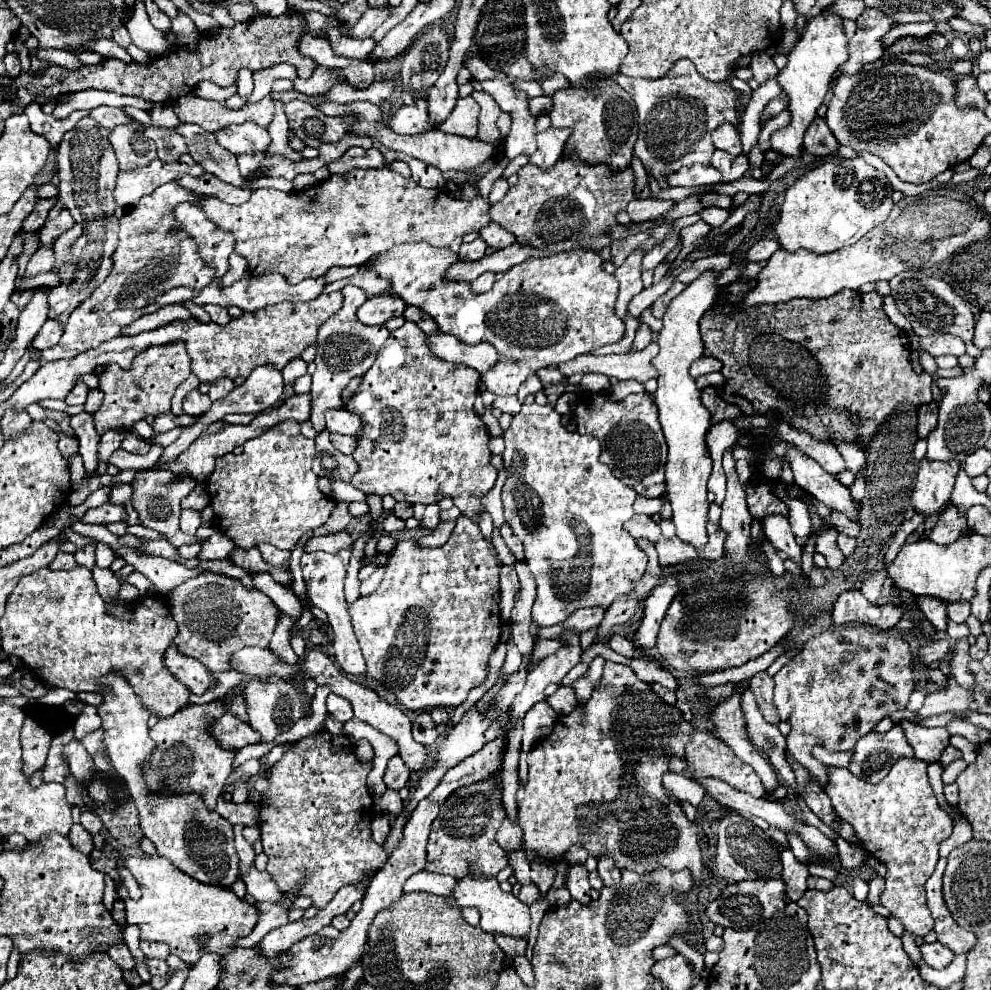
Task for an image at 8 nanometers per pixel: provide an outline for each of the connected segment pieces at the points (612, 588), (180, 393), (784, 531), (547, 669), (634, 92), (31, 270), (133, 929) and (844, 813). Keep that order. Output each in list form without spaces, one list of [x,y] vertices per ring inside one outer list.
[[[538,403],[522,405],[512,425],[504,431],[504,441],[506,449],[502,457],[508,477],[502,487],[504,517],[514,535],[522,541],[528,569],[538,585],[532,607],[532,637],[536,637],[536,627],[562,623],[582,607],[608,609],[618,597],[632,595],[648,563],[646,553],[622,527],[624,521],[634,515],[632,503],[636,493],[628,485],[622,485],[608,465],[598,461],[600,441],[596,437],[584,437],[578,431],[566,431],[560,423],[560,415],[550,405]]]
[[[190,375],[190,377],[176,389],[176,393],[174,393],[174,397],[172,397],[172,413],[174,413],[174,415],[182,413],[182,411],[178,411],[178,401],[184,401],[184,395],[188,395],[192,389],[198,389],[198,385],[200,385],[198,377]]]
[[[770,515],[770,517],[764,519],[762,529],[764,529],[766,537],[770,539],[770,543],[776,549],[784,551],[796,565],[802,565],[802,549],[796,543],[796,537],[794,537],[792,527],[786,521],[786,517],[782,517],[782,515]]]
[[[566,631],[566,633],[562,635],[562,639],[564,639],[564,641],[568,641],[568,645],[566,645],[564,649],[560,649],[558,653],[554,653],[554,655],[546,657],[544,661],[540,661],[540,663],[538,663],[538,665],[536,665],[536,667],[528,673],[522,693],[520,693],[520,695],[514,699],[514,703],[510,705],[508,719],[506,719],[506,721],[494,721],[494,725],[490,725],[490,729],[486,731],[486,741],[492,741],[494,737],[508,737],[510,727],[512,727],[512,725],[516,725],[518,721],[522,721],[522,719],[524,719],[524,715],[526,715],[526,711],[528,711],[534,703],[538,703],[538,701],[544,701],[544,699],[546,699],[546,697],[544,697],[544,689],[546,689],[546,685],[550,685],[550,683],[560,683],[560,681],[564,679],[564,675],[566,675],[566,673],[568,673],[574,665],[578,665],[578,663],[580,663],[582,649],[580,649],[580,643],[578,643],[578,633],[574,633],[574,631]]]
[[[680,59],[660,79],[634,79],[620,75],[616,83],[630,93],[638,109],[640,133],[634,145],[634,155],[656,179],[660,189],[670,189],[664,177],[670,177],[670,173],[680,167],[694,163],[710,165],[710,157],[716,149],[712,143],[712,131],[722,123],[738,125],[742,117],[738,113],[740,93],[728,81],[710,81],[702,77],[686,59]]]
[[[38,249],[34,255],[32,255],[32,259],[30,259],[30,263],[28,263],[28,267],[26,267],[26,273],[24,273],[24,277],[22,277],[22,281],[28,281],[28,279],[32,279],[32,277],[36,277],[38,273],[46,273],[46,271],[50,271],[54,267],[54,253],[50,251],[50,249]]]
[[[126,925],[124,929],[124,939],[126,939],[126,945],[130,949],[130,953],[142,953],[138,943],[140,943],[140,937],[138,937],[138,925]]]
[[[900,757],[876,785],[857,778],[848,769],[832,769],[832,783],[826,787],[836,813],[854,827],[862,847],[888,869],[882,905],[902,921],[904,931],[916,937],[924,937],[934,927],[926,907],[924,883],[938,861],[940,841],[952,833],[952,819],[938,807],[926,767],[928,763],[916,757]]]

